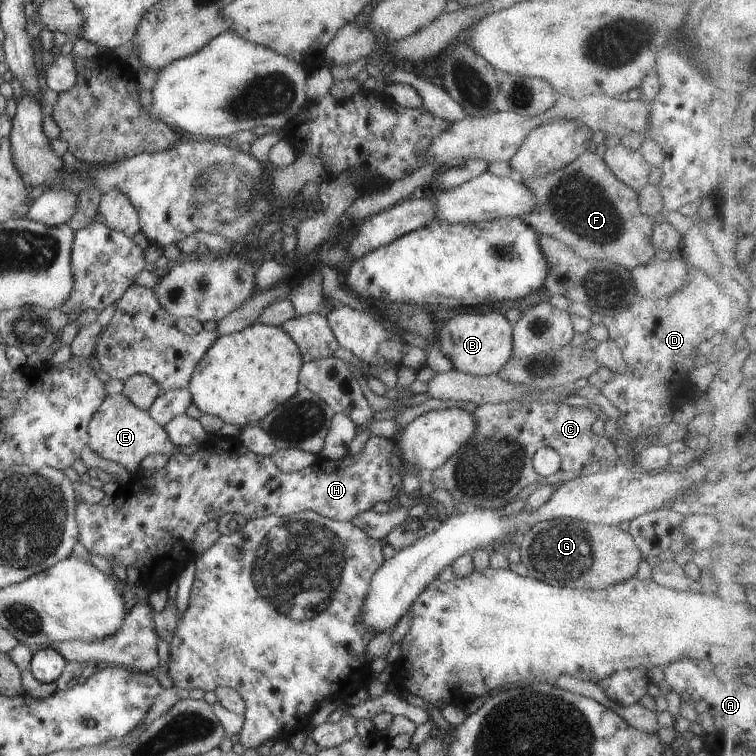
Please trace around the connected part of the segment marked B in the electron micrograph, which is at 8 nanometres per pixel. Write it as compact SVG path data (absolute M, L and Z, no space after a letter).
M501 314L453 315L449 322L439 326L439 350L449 358L453 369L468 375L490 375L496 372L511 356L511 324Z

